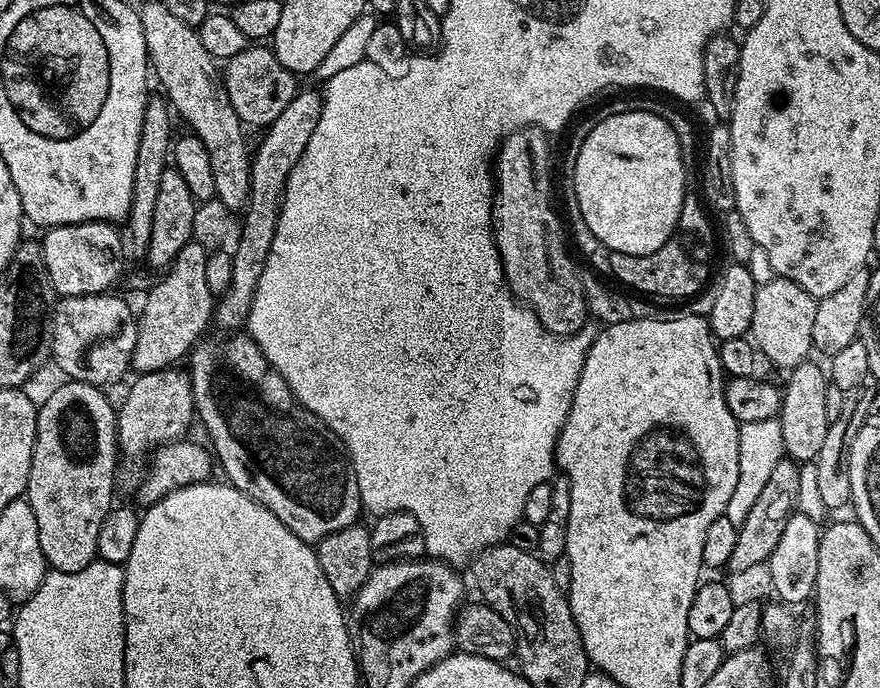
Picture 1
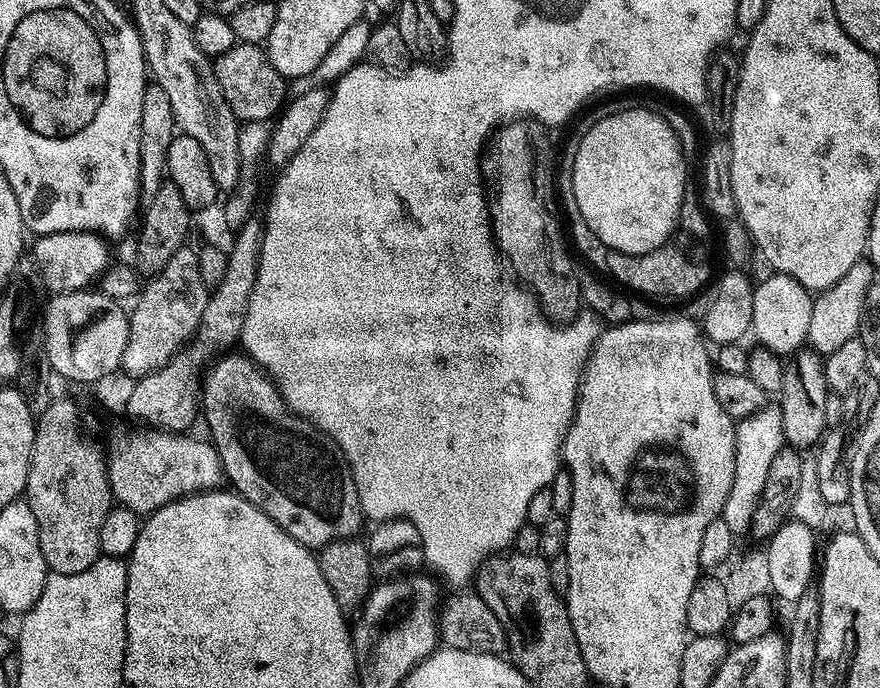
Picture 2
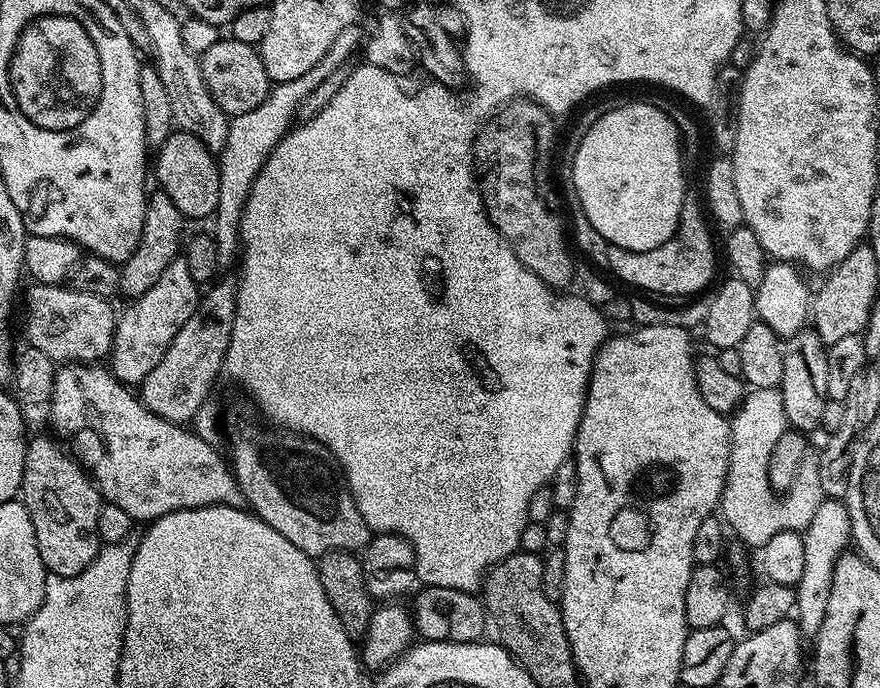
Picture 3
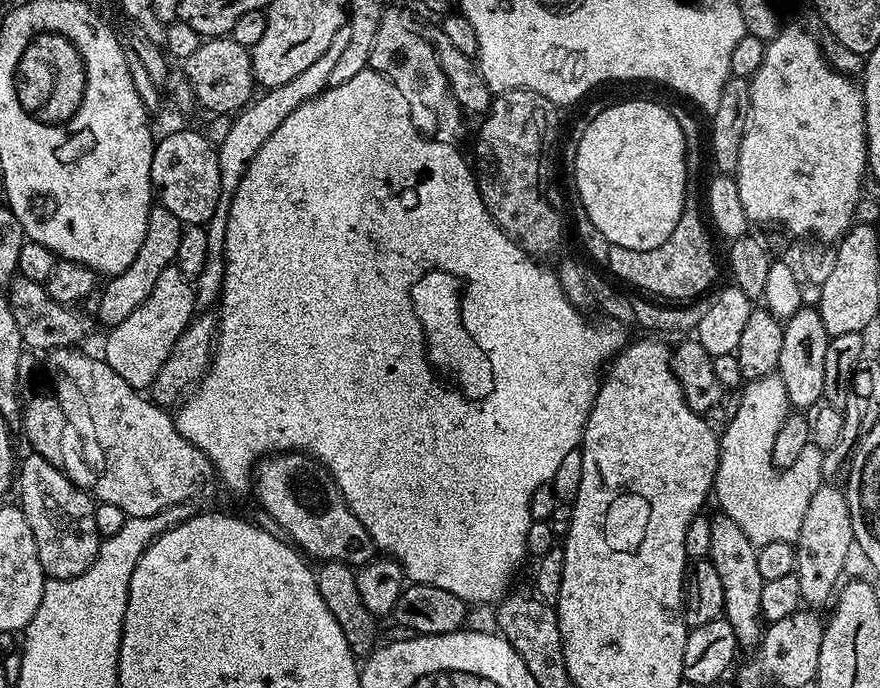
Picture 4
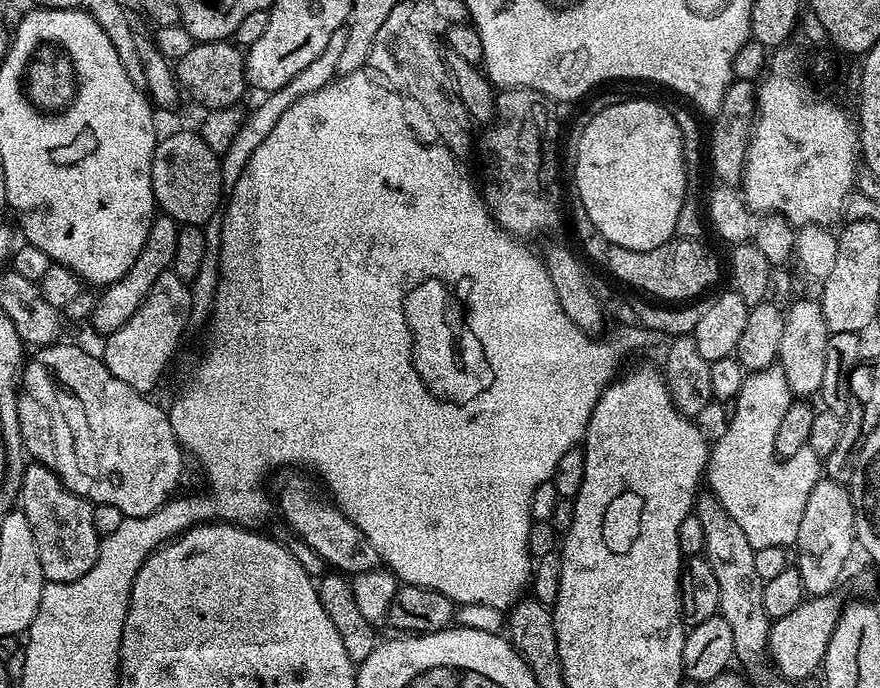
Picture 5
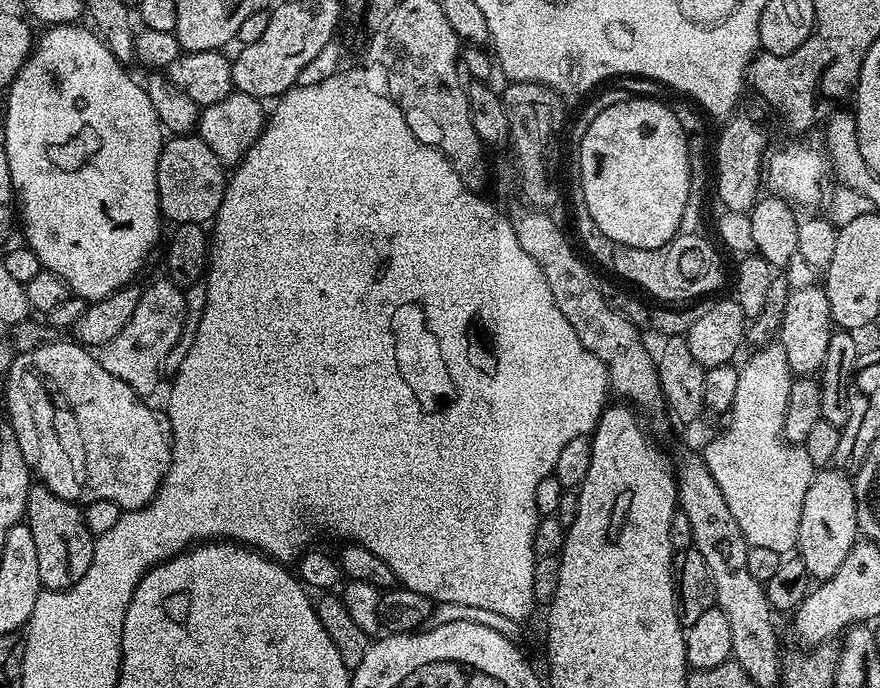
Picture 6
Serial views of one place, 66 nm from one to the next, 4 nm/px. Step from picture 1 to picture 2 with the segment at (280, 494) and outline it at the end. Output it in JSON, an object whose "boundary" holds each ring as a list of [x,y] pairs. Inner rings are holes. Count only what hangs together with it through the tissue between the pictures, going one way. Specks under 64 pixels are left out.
{"boundary":[[[221,355],[202,380],[202,420],[208,423],[207,435],[221,459],[227,483],[232,483],[229,485],[239,495],[262,509],[290,538],[309,550],[319,550],[335,540],[359,537],[360,523],[365,523],[366,517],[360,509],[358,490],[344,451],[310,421],[289,412],[273,381],[247,355],[232,355]]]}

